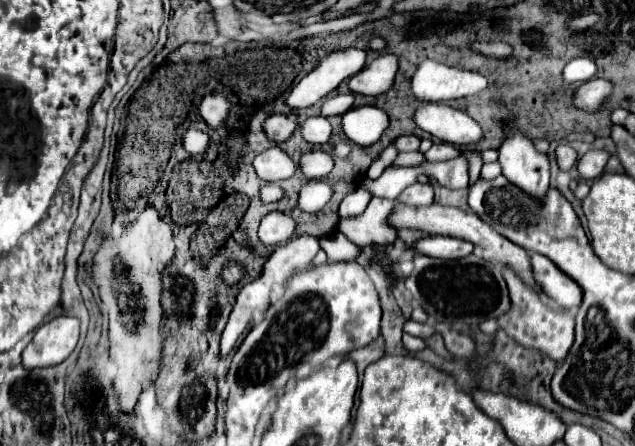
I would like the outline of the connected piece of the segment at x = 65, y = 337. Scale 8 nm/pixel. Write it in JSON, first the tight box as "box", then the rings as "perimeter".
{"box":[22,317,78,367],"perimeter":[[[56,317],[44,323],[22,353],[24,367],[52,367],[68,359],[78,343],[78,327],[76,317]]]}

